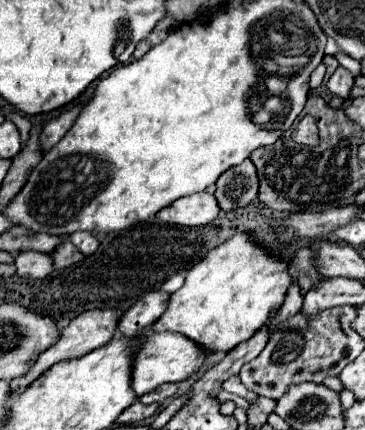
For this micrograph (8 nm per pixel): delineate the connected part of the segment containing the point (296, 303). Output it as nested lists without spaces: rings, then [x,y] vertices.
[[[292,284],[292,286],[288,288],[286,300],[284,300],[284,304],[280,306],[280,312],[278,312],[278,316],[272,320],[272,324],[282,322],[282,320],[290,318],[292,314],[296,314],[296,312],[302,308],[302,302],[304,302],[304,296],[300,294],[300,286],[298,286],[298,284]]]

